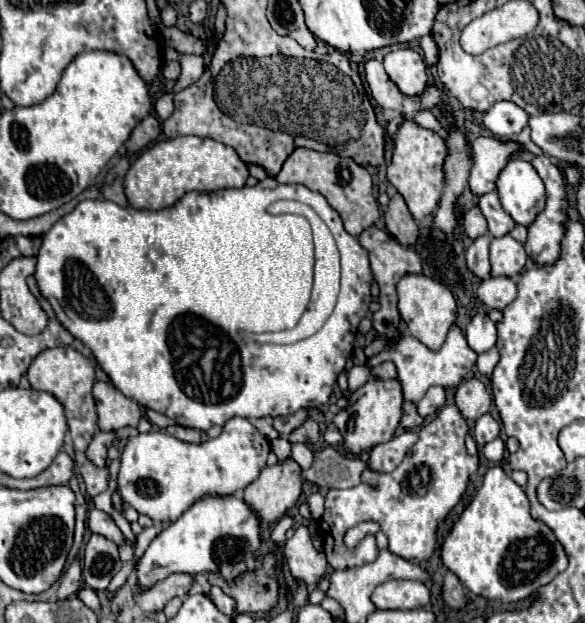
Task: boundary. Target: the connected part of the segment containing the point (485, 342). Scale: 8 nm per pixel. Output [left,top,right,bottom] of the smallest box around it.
[466,313,496,353]

